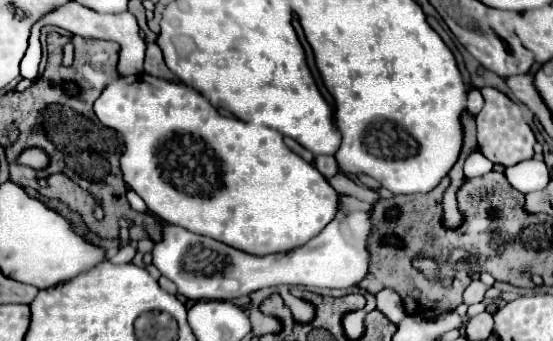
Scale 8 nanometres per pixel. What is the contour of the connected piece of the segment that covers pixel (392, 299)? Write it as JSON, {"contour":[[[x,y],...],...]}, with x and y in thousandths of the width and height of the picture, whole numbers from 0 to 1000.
{"contour":[[[691,848],[680,865],[680,906],[712,953],[723,953],[723,941],[734,930],[727,871],[712,848]]]}

